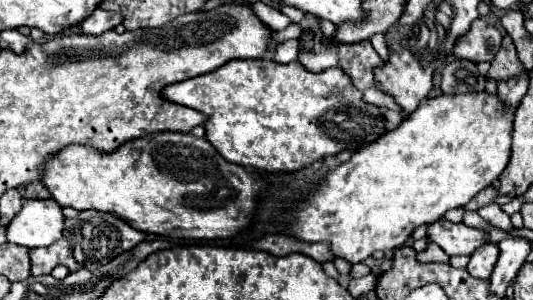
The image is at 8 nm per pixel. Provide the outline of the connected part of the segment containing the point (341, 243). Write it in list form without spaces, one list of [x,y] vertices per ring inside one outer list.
[[[486,91],[482,93],[464,93],[464,95],[436,95],[426,99],[414,113],[410,113],[394,131],[388,131],[386,135],[382,135],[380,139],[376,139],[374,143],[370,143],[368,147],[360,149],[358,153],[354,153],[350,157],[350,161],[342,163],[340,167],[336,167],[334,171],[330,171],[326,175],[326,181],[322,183],[320,191],[316,191],[310,199],[300,203],[300,209],[294,211],[292,215],[292,223],[290,223],[290,235],[306,241],[306,243],[318,243],[318,241],[328,241],[330,249],[336,257],[342,257],[346,261],[354,263],[362,263],[366,261],[374,251],[392,251],[404,245],[404,241],[410,237],[410,233],[420,227],[420,225],[430,225],[434,221],[438,221],[446,211],[462,207],[466,201],[470,201],[478,191],[490,187],[496,183],[498,175],[504,171],[504,167],[508,165],[510,159],[510,133],[512,133],[512,121],[514,121],[514,111],[506,111],[506,105],[498,99],[498,93],[490,95]]]

